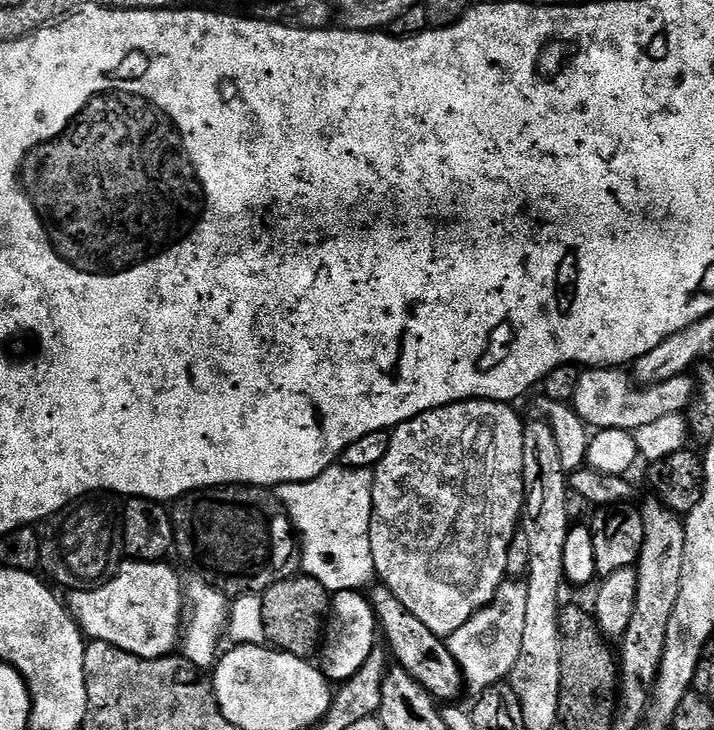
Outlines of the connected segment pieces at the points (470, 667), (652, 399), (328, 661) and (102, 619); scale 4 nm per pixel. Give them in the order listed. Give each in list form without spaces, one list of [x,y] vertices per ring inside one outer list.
[[[505,579],[495,598],[481,612],[460,622],[452,637],[447,637],[448,649],[462,670],[469,693],[479,694],[511,677],[514,662],[518,662],[518,650],[522,650],[522,634],[526,630],[527,590],[527,583]]]
[[[589,368],[579,373],[577,389],[570,404],[589,429],[635,433],[636,429],[650,426],[650,422],[659,422],[670,414],[687,413],[695,394],[695,379],[688,374],[670,378],[667,382],[641,386],[620,368]]]
[[[359,591],[335,593],[330,600],[330,619],[326,624],[326,635],[323,637],[322,651],[318,656],[318,667],[324,677],[329,682],[343,682],[354,678],[354,674],[362,670],[366,658],[370,658],[377,644],[378,621],[369,597]]]
[[[132,560],[121,563],[107,584],[71,593],[66,604],[89,641],[110,642],[144,660],[177,651],[182,640],[182,584],[168,562]]]

